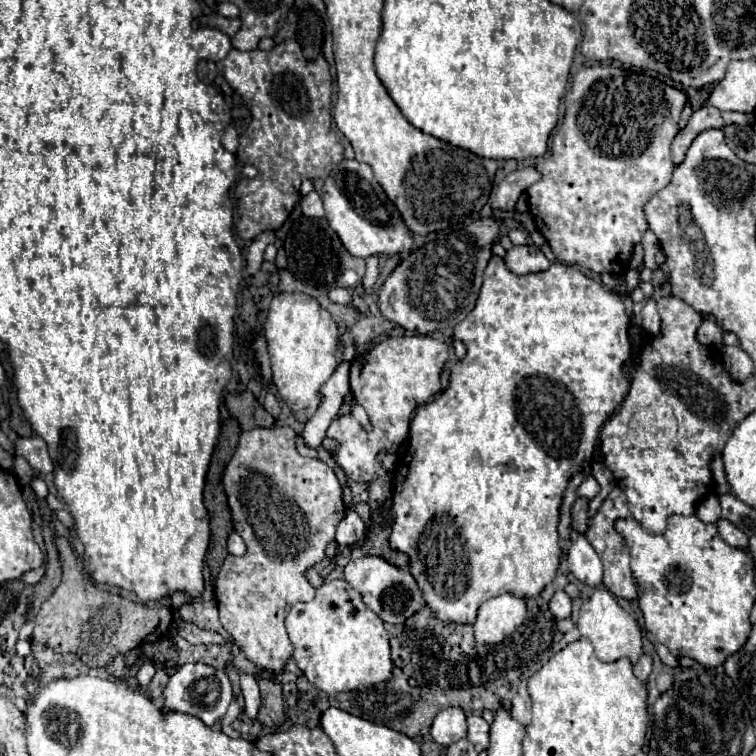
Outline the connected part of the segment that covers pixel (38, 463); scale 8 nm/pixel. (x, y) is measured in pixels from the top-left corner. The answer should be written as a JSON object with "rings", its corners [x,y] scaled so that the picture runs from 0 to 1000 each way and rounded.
{"rings":[[[40,577],[40,579],[24,579],[19,585],[19,601],[29,603],[37,608],[37,614],[50,624],[50,627],[63,627],[69,624],[69,608],[63,603],[63,590],[53,577]]]}

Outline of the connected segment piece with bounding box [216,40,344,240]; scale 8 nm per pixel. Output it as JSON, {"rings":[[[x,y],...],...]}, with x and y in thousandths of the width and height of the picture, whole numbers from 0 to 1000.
{"rings":[[[392,53],[370,56],[357,69],[347,69],[347,66],[317,69],[307,63],[296,79],[286,82],[286,90],[299,103],[299,108],[320,127],[332,151],[332,163],[317,179],[312,202],[320,217],[339,220],[341,230],[336,235],[320,235],[312,246],[312,272],[317,280],[312,310],[323,317],[333,317],[344,307],[368,304],[376,296],[376,291],[381,288],[381,283],[394,267],[394,249],[399,238],[434,235],[439,222],[455,212],[455,194],[439,175],[439,153],[437,153],[439,101],[437,101],[437,93],[431,101],[429,74],[423,74],[423,82],[405,79]]]}

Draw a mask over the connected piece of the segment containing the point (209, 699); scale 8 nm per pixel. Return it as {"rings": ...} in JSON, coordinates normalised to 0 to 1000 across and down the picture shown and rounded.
{"rings":[[[243,878],[238,881],[222,899],[217,915],[217,942],[243,942],[251,947],[265,950],[272,960],[283,960],[302,939],[302,931],[307,929],[307,907],[296,886],[286,886],[272,878]]]}

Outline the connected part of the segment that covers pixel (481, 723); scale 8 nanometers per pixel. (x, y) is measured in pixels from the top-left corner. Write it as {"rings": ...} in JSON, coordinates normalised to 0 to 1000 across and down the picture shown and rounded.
{"rings":[[[624,944],[619,947],[619,979],[627,984],[630,995],[638,995],[646,989],[646,968],[648,968],[648,958],[632,947],[632,944]]]}

